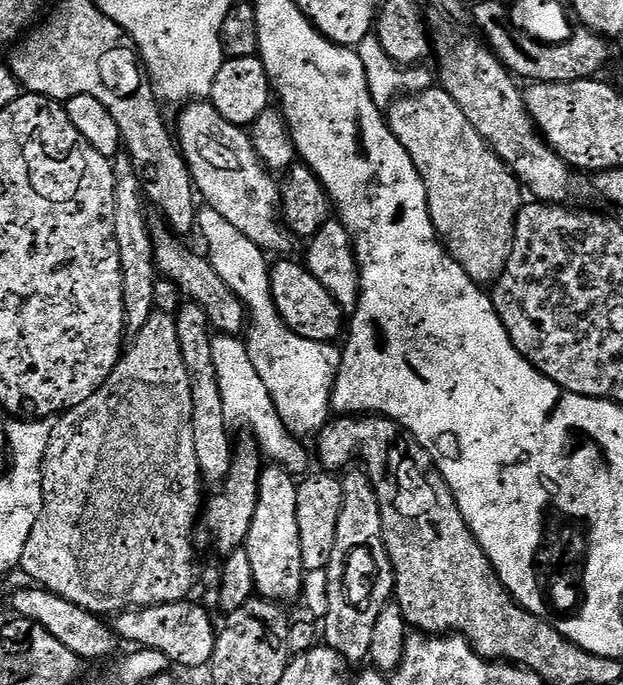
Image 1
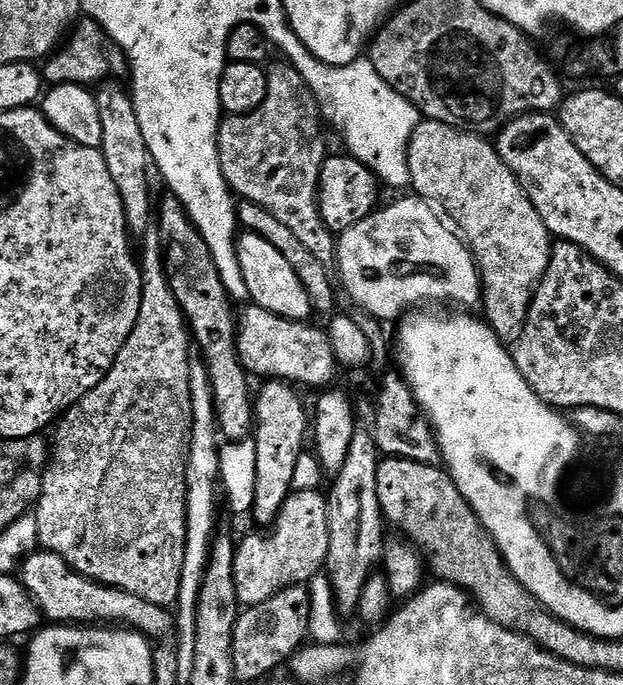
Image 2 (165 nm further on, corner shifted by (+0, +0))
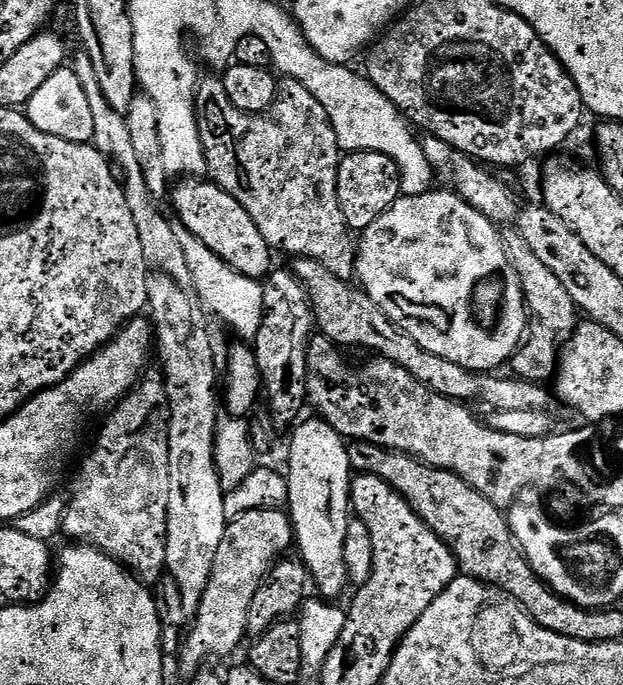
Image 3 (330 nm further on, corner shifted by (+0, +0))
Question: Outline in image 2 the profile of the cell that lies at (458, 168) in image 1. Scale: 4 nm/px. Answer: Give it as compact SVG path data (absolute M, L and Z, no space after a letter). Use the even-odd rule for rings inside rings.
M421 119L410 138L408 165L412 179L411 191L439 209L455 225L464 243L468 245L472 259L476 261L476 267L480 269L483 319L501 340L515 341L524 326L532 293L548 269L554 243L546 222L542 222L538 210L534 210L534 202L530 202L524 187L520 185L520 179L513 174L510 166L502 162L491 139L474 132L463 132L461 128L446 126L446 122Z

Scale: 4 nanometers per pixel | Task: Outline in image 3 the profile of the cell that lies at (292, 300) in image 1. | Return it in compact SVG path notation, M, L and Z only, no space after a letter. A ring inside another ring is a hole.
M184 178L180 184L171 189L172 208L176 211L175 219L198 242L202 242L222 262L226 262L238 274L248 276L252 280L263 281L268 273L273 271L272 256L273 249L268 247L267 242L258 234L258 226L254 226L254 218L242 210L242 206L230 194L226 194L218 185L209 182L204 178Z

